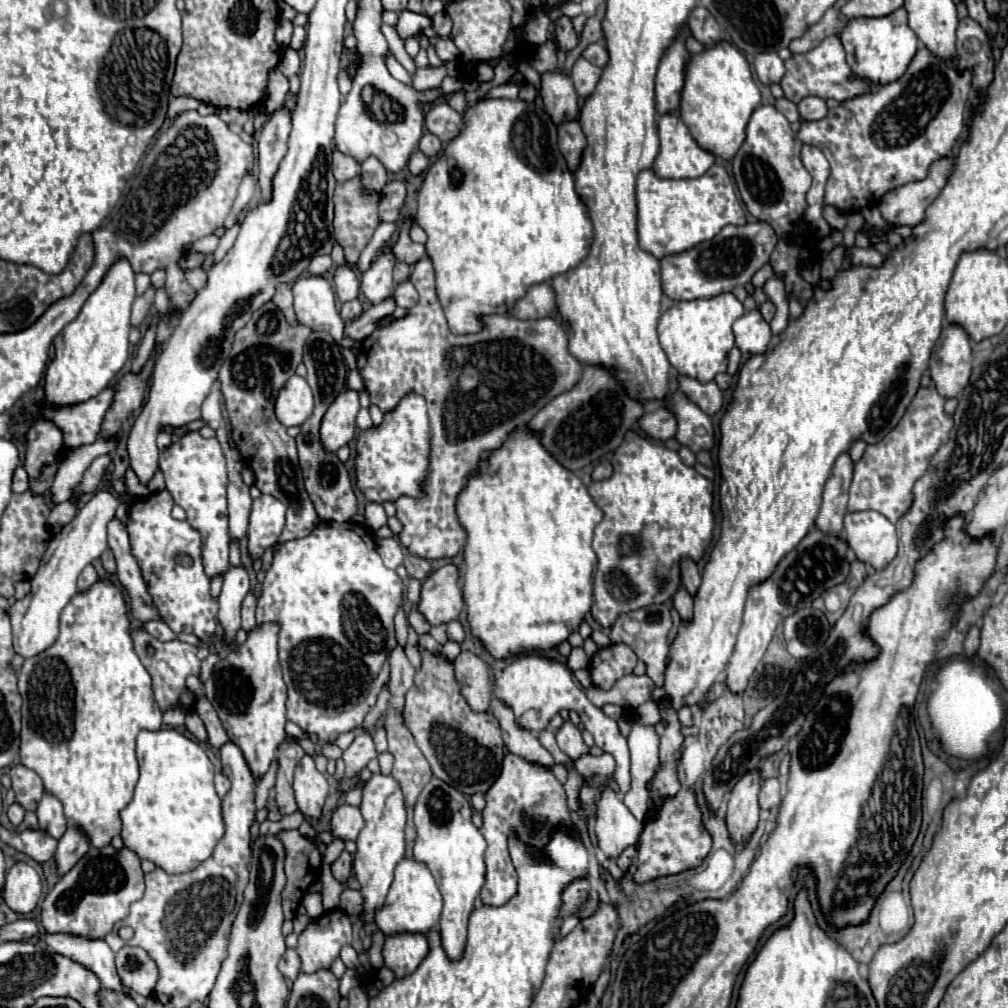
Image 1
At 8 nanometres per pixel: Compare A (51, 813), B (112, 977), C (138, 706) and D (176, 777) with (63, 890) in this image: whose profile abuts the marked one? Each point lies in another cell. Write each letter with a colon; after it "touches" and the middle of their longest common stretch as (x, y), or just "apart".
A: apart
B: touches (73, 935)
C: touches (101, 847)
D: touches (133, 852)

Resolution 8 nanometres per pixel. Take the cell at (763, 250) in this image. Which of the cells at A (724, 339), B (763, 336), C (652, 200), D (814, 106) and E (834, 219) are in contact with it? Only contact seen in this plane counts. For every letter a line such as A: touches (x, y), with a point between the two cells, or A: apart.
A: touches (703, 298)
B: apart
C: touches (704, 240)
D: apart
E: apart

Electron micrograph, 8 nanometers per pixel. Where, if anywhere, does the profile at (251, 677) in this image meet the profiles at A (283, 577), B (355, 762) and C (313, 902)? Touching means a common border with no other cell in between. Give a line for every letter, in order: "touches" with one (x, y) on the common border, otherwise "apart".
A: touches (279, 664)
B: apart
C: apart

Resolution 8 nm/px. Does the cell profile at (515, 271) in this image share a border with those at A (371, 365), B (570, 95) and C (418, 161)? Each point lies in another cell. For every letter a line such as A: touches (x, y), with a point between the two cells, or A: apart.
A: touches (444, 312)
B: touches (549, 116)
C: touches (426, 169)

